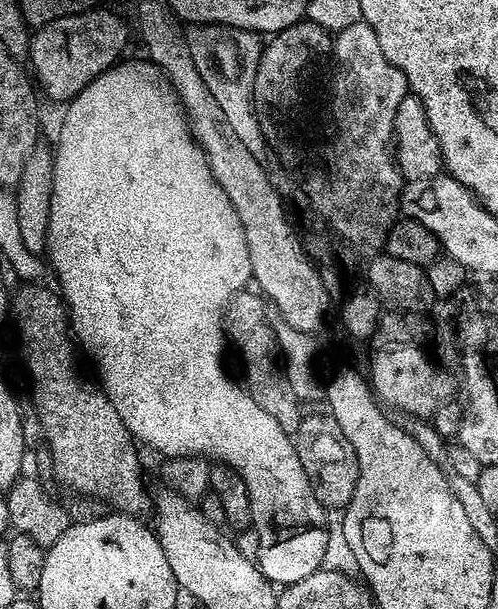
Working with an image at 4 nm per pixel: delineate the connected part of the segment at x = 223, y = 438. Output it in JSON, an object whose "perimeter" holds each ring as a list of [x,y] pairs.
{"perimeter":[[[121,60],[110,66],[68,103],[69,111],[66,112],[65,123],[57,134],[57,146],[55,145],[53,156],[53,195],[51,220],[47,228],[47,262],[51,267],[51,274],[53,272],[61,285],[59,293],[69,316],[72,337],[79,343],[80,349],[82,346],[89,353],[89,358],[97,369],[96,381],[111,400],[111,404],[115,404],[119,420],[127,424],[134,439],[142,447],[150,446],[165,458],[204,458],[235,468],[239,476],[243,476],[243,484],[247,484],[247,496],[251,496],[252,529],[257,532],[255,565],[265,581],[274,587],[293,586],[296,582],[307,580],[316,570],[322,569],[329,535],[327,511],[319,504],[319,500],[315,500],[311,484],[307,484],[307,472],[303,472],[303,464],[299,464],[292,437],[283,432],[279,423],[269,413],[263,412],[259,404],[255,404],[255,400],[240,381],[232,382],[229,379],[229,374],[221,363],[221,353],[224,352],[225,346],[227,350],[223,321],[225,305],[233,295],[250,285],[253,276],[251,260],[247,256],[247,240],[243,240],[243,224],[239,224],[239,216],[235,216],[235,208],[231,208],[227,192],[219,188],[219,180],[215,180],[215,176],[211,174],[207,156],[193,138],[181,102],[169,87],[164,74],[148,60],[125,61]]]}

